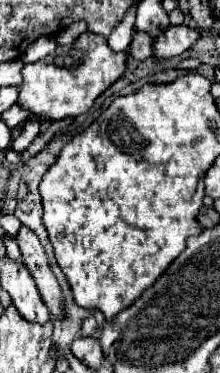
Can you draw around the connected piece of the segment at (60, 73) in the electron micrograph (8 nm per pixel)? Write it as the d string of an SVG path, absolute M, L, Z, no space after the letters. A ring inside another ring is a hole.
M85 32L73 46L57 46L53 54L41 58L39 62L25 64L17 104L25 110L31 110L31 116L41 116L43 120L61 120L67 116L85 114L97 96L125 74L125 68L127 52L113 52L107 46L107 38Z

